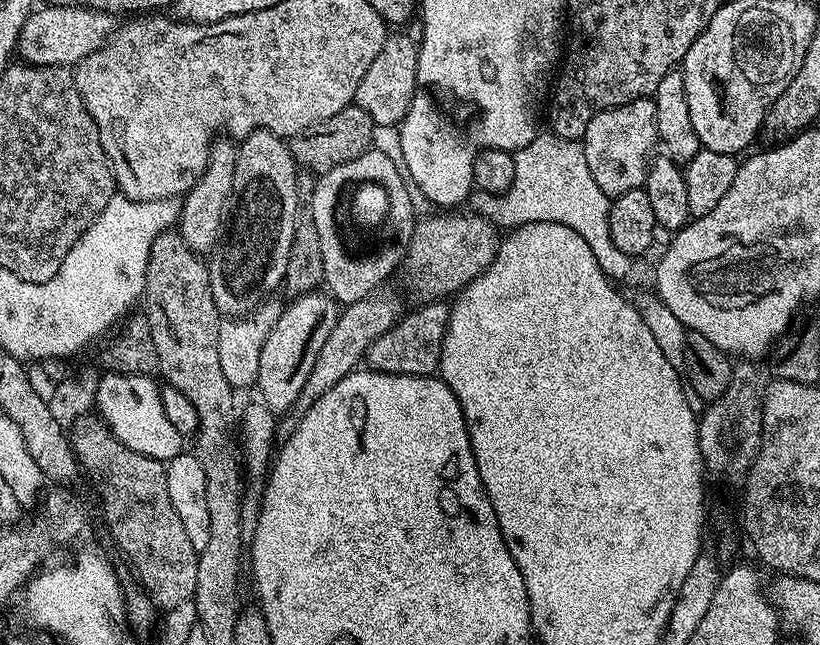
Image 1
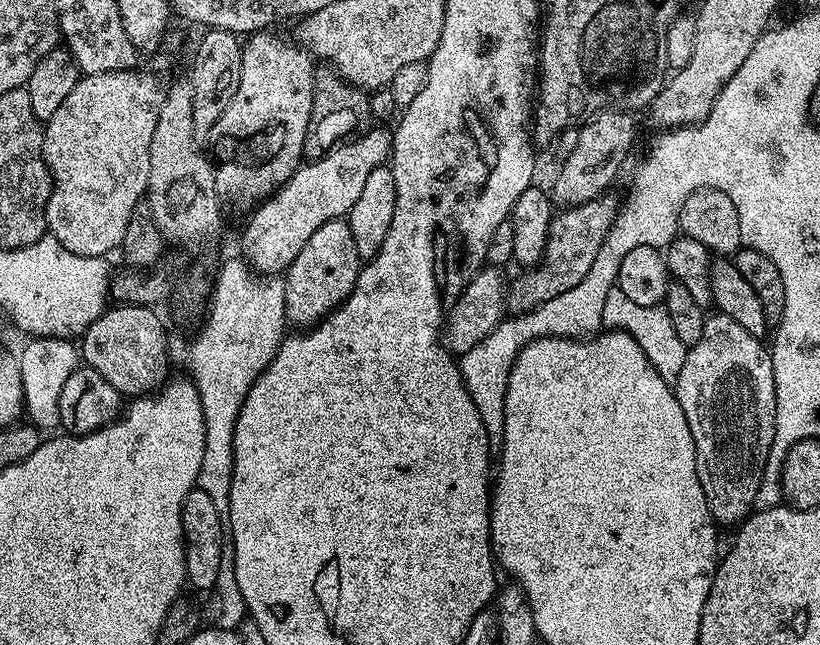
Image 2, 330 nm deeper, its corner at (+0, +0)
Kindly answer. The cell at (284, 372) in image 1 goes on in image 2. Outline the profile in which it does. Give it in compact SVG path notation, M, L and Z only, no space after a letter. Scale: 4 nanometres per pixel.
M347 219L331 220L318 226L318 230L314 230L314 234L310 234L306 246L302 246L302 250L298 250L298 258L294 258L292 265L283 273L285 321L289 325L297 324L300 327L297 329L300 330L308 330L319 324L328 313L335 312L354 290L361 267L362 261L354 246L354 238L350 234Z

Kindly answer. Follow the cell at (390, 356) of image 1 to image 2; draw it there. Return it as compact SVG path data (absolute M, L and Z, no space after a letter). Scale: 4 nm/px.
M612 194L595 196L585 204L557 211L550 222L546 250L539 264L521 271L521 276L507 285L507 311L512 314L533 312L550 302L550 298L558 298L558 294L574 290L574 286L578 286L578 282L582 282L582 278L590 272L606 234L616 221L617 211L618 200Z

